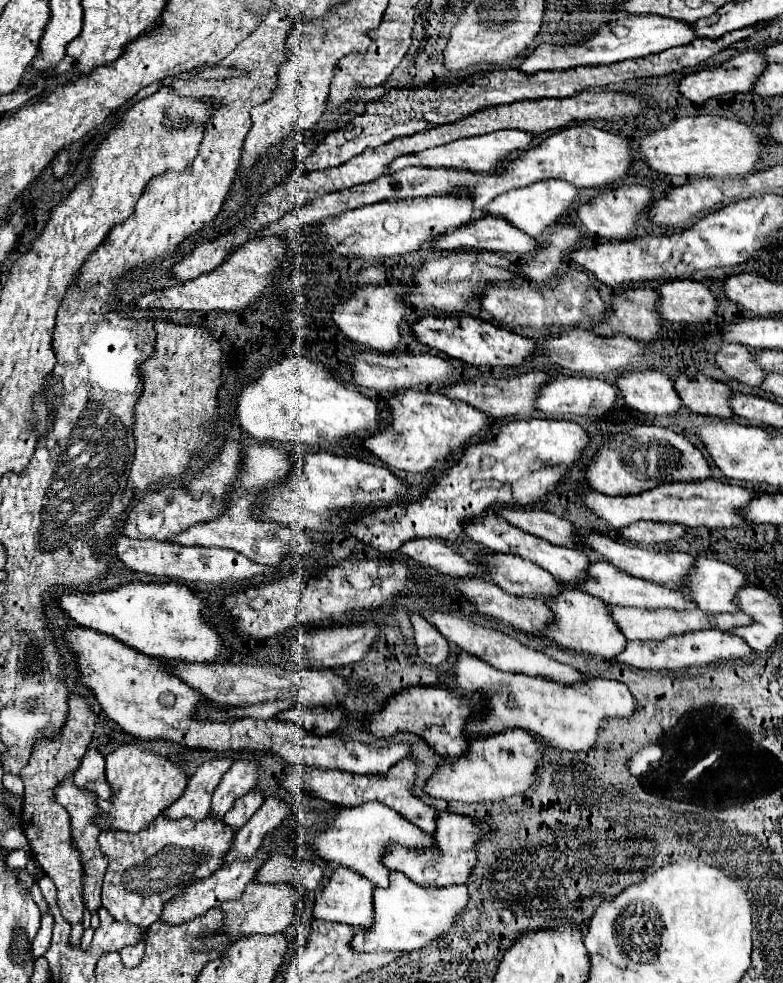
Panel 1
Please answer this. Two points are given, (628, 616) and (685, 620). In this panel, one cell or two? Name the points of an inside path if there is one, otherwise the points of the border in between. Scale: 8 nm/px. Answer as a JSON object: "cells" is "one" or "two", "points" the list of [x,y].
{"cells":"one","points":[[657,617]]}

